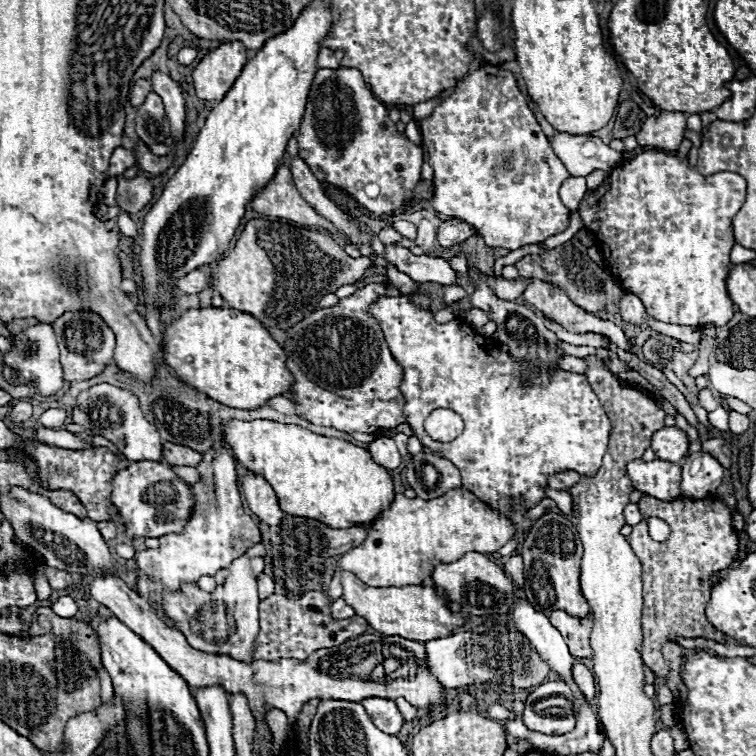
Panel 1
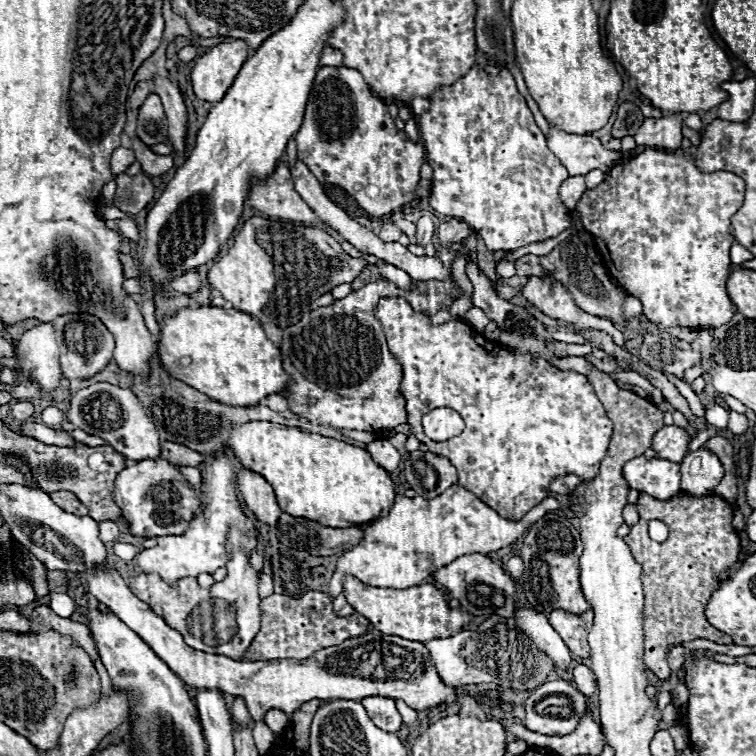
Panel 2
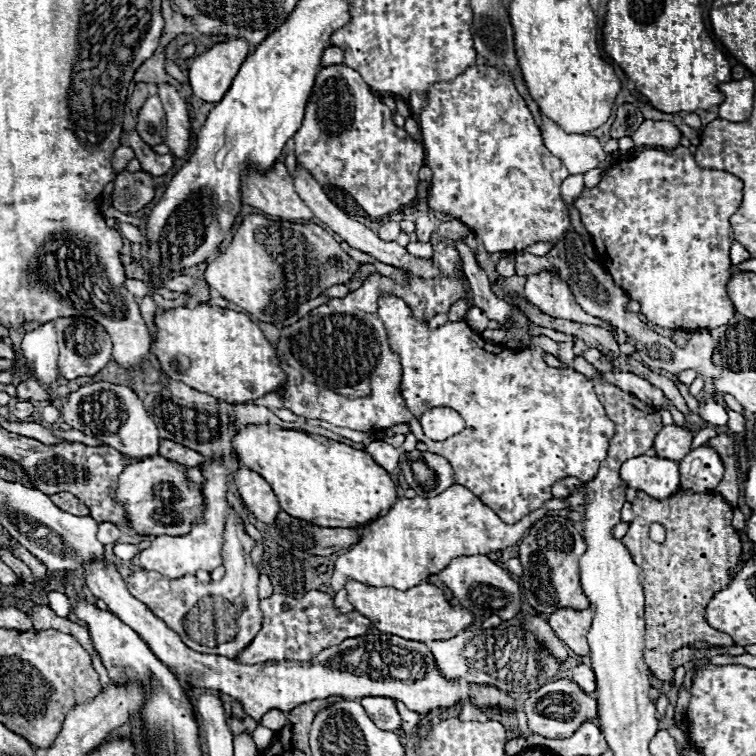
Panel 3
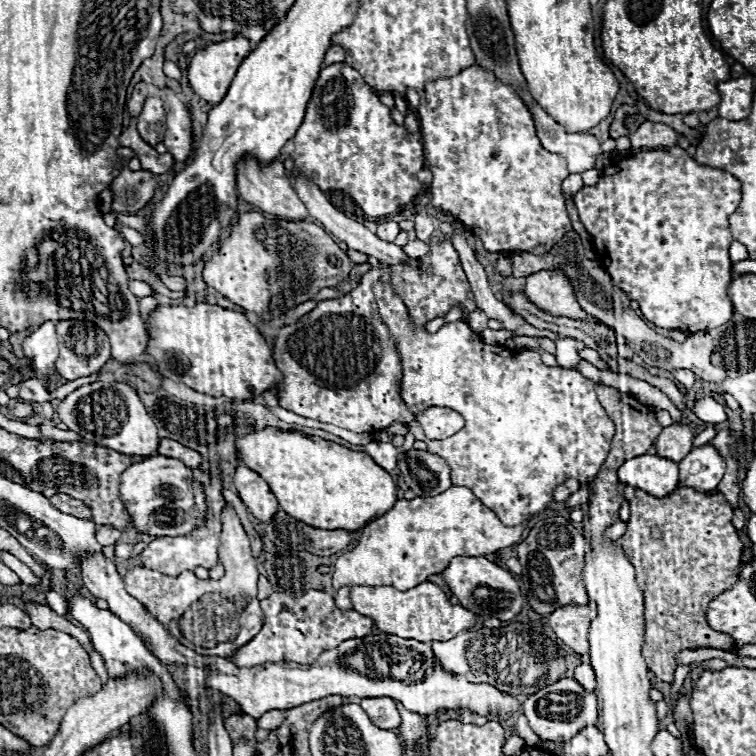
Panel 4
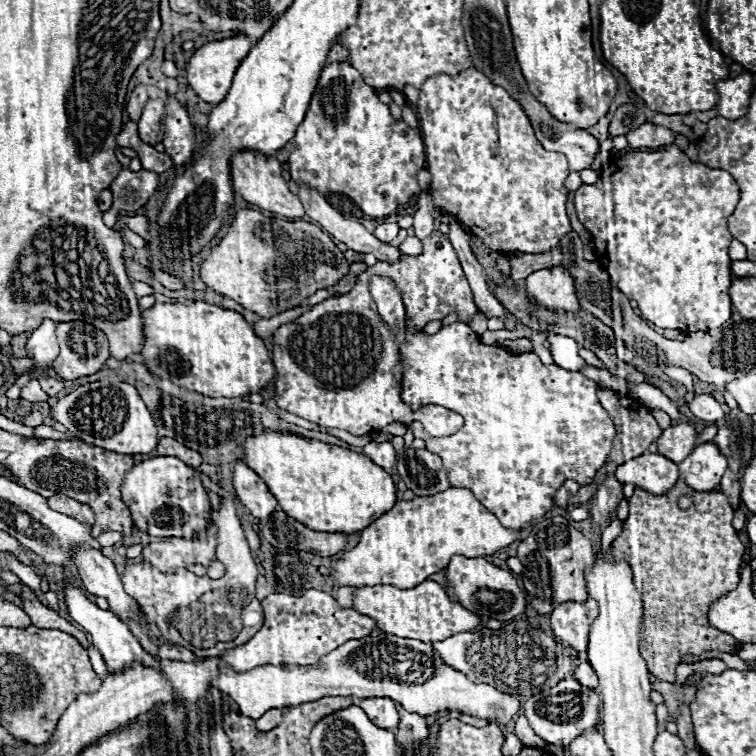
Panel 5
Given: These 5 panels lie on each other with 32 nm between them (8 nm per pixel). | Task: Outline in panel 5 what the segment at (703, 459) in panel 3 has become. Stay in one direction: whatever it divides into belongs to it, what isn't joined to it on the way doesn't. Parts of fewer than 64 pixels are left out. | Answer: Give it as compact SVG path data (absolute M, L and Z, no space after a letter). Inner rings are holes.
M706 442L696 446L692 454L678 464L678 468L690 488L696 492L712 492L726 472L726 460L712 442Z

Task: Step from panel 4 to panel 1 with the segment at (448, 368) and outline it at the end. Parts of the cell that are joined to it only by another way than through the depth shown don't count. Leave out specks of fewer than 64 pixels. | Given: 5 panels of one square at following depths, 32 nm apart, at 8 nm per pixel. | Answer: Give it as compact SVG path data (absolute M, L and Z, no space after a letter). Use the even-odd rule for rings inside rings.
M380 296L370 304L370 314L378 320L392 356L404 368L400 390L406 398L406 422L412 426L414 436L430 450L442 450L460 468L464 488L474 492L490 508L506 512L510 496L524 496L524 508L532 508L544 498L544 486L548 486L550 474L576 470L578 474L592 476L598 472L612 426L584 374L538 368L528 380L530 386L524 388L520 378L526 362L512 360L512 356L500 352L494 340L480 336L462 320L438 324L428 308L414 304L408 296ZM436 408L450 408L464 418L466 428L462 436L452 442L438 442L426 434L424 420Z

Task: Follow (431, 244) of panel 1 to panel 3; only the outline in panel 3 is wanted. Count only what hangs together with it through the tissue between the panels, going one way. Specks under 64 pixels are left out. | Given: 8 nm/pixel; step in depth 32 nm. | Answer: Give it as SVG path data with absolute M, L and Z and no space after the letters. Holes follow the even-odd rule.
M420 216L416 220L416 238L418 238L418 242L430 242L434 230L436 230L436 226L430 220L430 216Z

